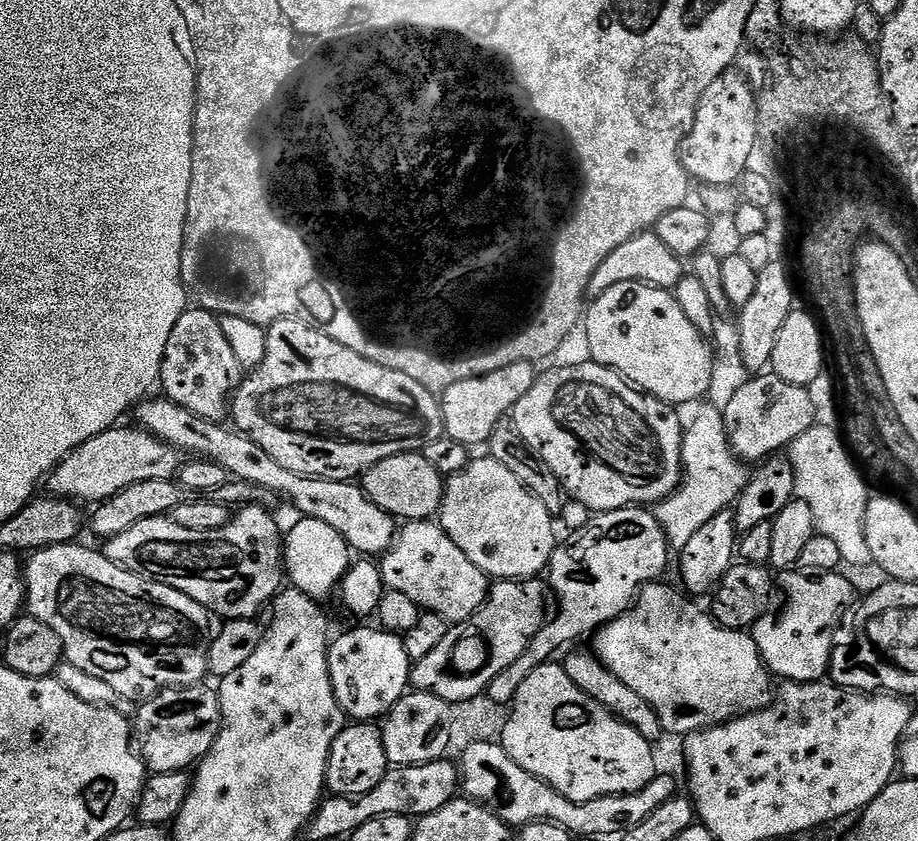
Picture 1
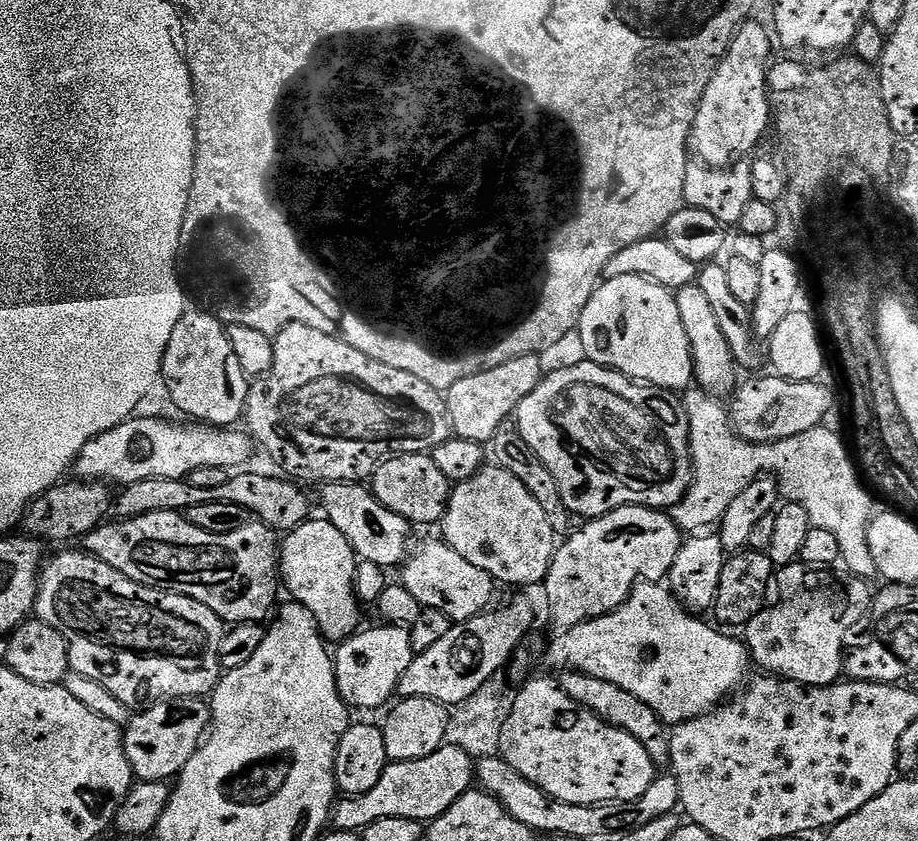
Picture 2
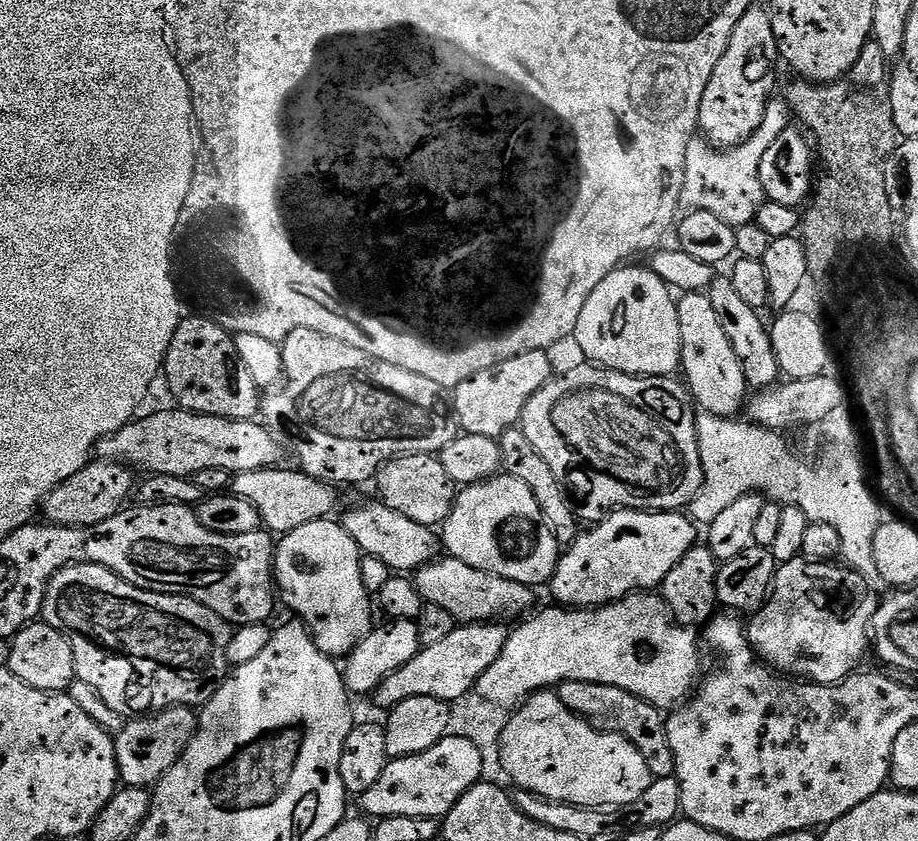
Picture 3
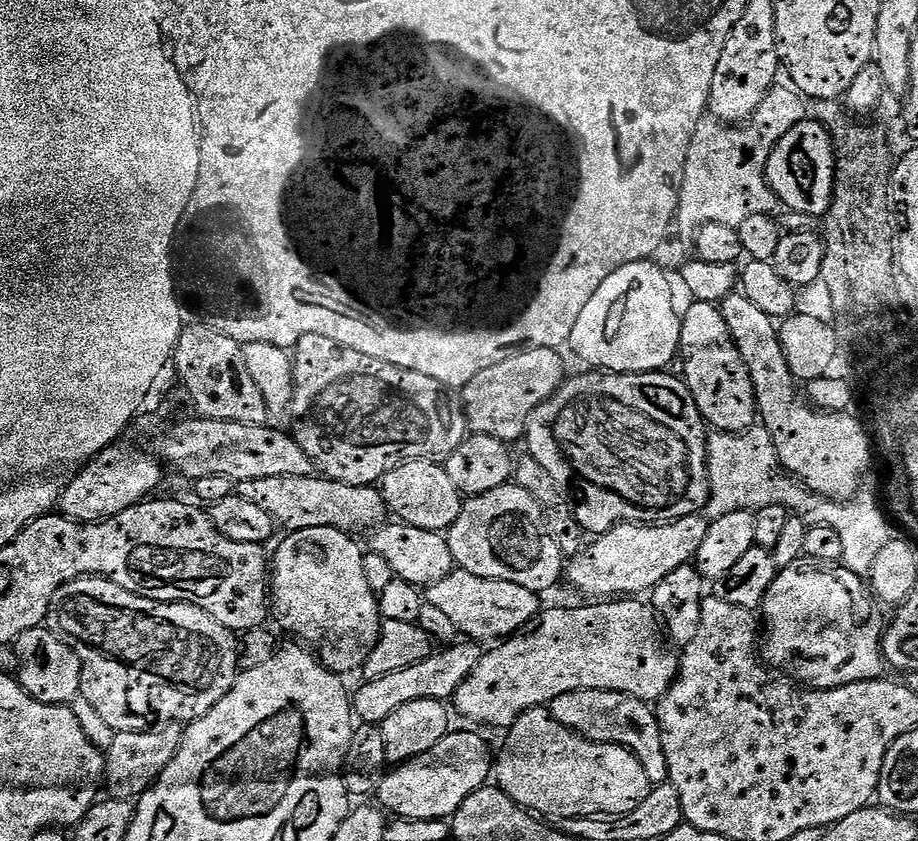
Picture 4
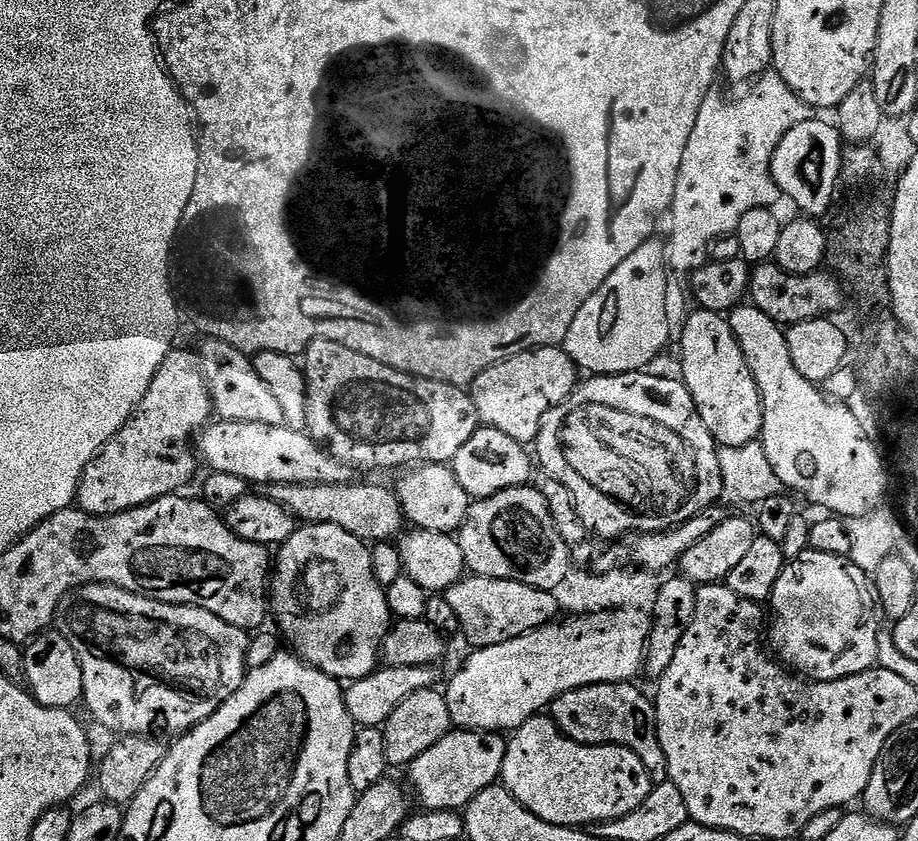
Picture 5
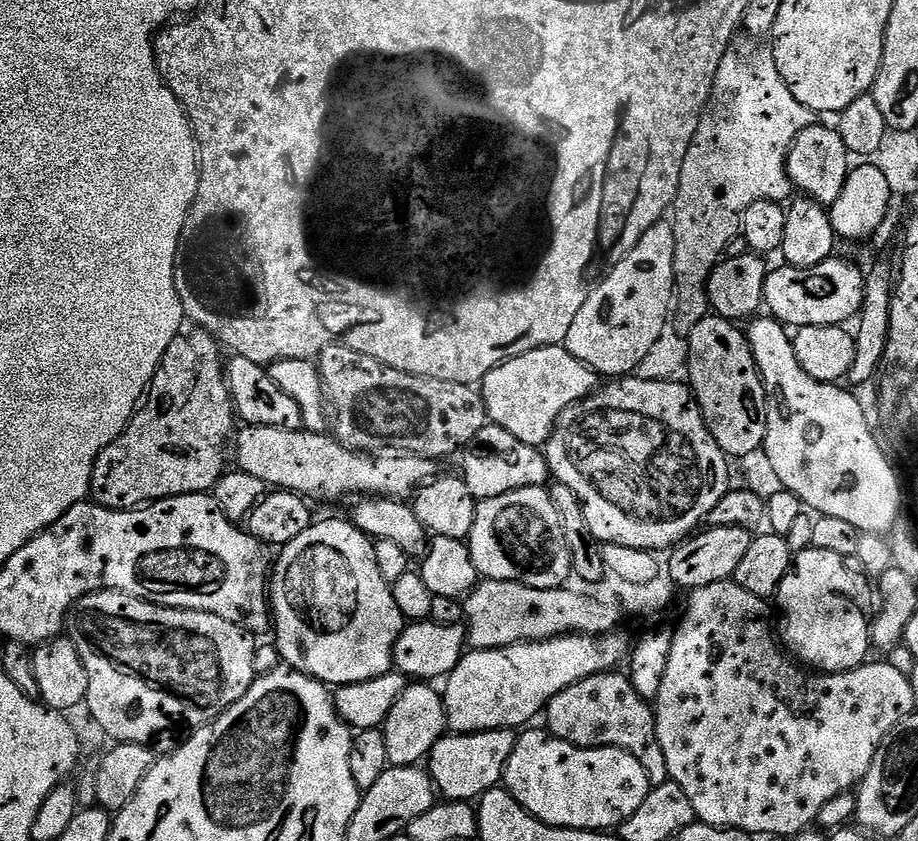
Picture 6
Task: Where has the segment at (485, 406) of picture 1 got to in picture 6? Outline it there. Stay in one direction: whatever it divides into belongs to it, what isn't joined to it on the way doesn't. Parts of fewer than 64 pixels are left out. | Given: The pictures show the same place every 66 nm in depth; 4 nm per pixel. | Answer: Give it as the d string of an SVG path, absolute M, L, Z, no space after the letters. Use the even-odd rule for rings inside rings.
M555 344L538 350L530 350L526 354L518 354L518 358L502 362L496 368L489 368L486 378L482 381L484 405L488 411L491 423L498 425L502 430L510 430L518 442L526 442L526 446L540 448L547 445L552 437L552 431L560 415L579 400L584 400L597 391L598 374L595 370L583 364L574 354L568 352L567 347Z

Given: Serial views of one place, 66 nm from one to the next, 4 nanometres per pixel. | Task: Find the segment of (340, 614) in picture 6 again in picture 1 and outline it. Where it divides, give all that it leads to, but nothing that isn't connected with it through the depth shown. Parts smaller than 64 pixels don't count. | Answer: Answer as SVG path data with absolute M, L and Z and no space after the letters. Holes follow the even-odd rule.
M297 519L292 529L287 529L282 540L284 550L284 571L291 587L302 594L311 596L317 602L324 602L328 595L339 589L340 582L348 572L354 560L354 553L348 547L346 538L334 530L334 526L326 526L326 522Z

